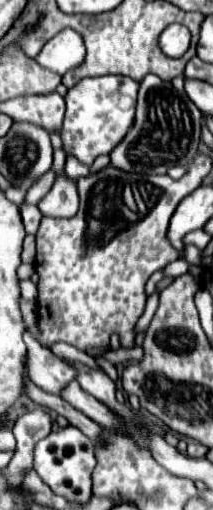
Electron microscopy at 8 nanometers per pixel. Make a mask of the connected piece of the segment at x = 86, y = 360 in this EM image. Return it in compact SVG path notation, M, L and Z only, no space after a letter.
M58 342L51 345L51 351L59 357L65 358L69 361L81 360L82 363L93 369L102 370L96 363L95 359L89 356L87 353L71 346L70 344L64 342Z

